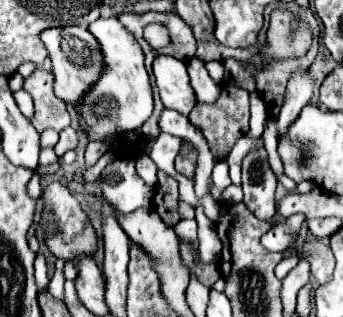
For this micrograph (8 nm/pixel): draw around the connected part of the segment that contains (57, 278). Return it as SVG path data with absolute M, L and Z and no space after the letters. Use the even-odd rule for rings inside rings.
M57 258L57 262L55 262L55 276L51 278L49 288L47 288L53 296L57 296L57 298L61 298L61 300L63 300L63 292L61 292L61 288L63 288L63 282L65 282L63 266L65 266L65 260L63 260L63 258Z

